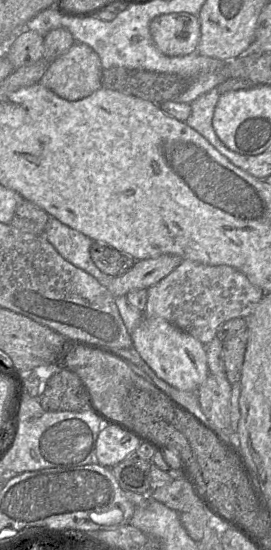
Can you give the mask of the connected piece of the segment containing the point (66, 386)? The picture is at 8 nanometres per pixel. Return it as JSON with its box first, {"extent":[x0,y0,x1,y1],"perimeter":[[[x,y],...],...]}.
{"extent":[39,369,88,411],"perimeter":[[[73,369],[59,370],[48,379],[39,401],[47,411],[81,411],[88,408],[88,389]]]}

